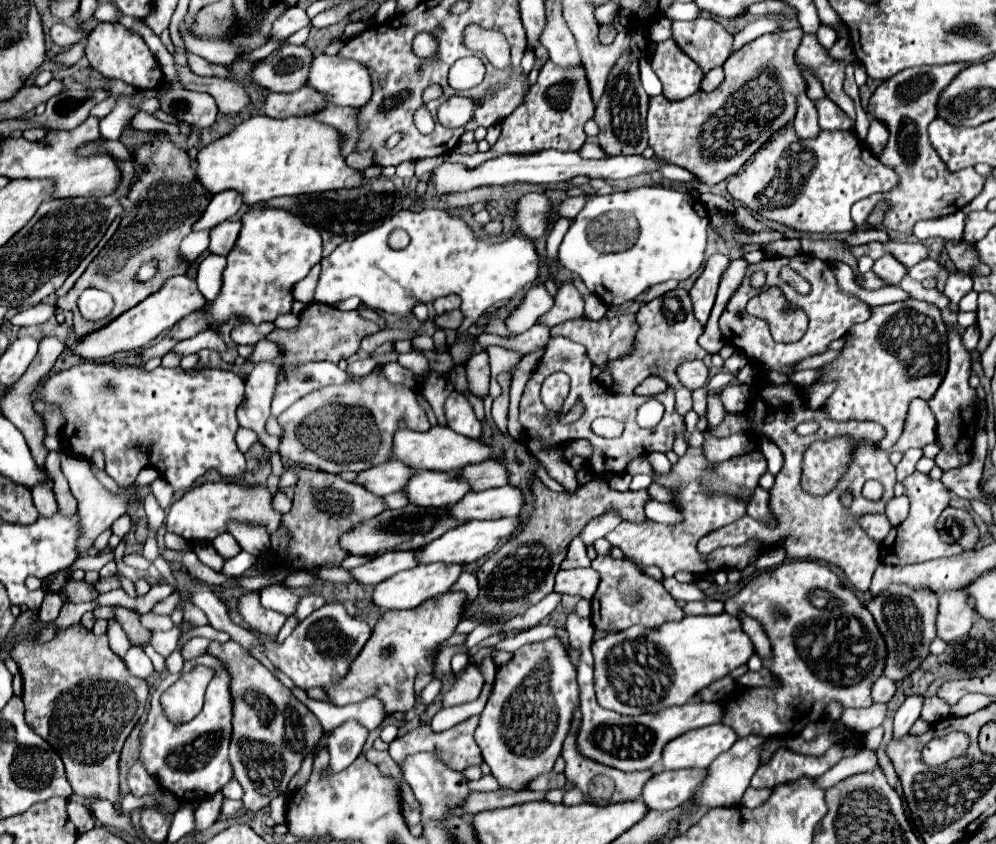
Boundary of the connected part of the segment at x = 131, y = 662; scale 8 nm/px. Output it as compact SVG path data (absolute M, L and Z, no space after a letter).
M130 648L122 660L124 660L126 668L130 670L130 674L136 676L136 678L140 678L140 680L148 680L148 678L154 674L152 662L150 662L150 658L144 654L142 648Z

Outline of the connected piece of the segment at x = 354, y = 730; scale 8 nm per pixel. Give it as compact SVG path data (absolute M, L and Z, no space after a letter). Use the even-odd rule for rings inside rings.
M346 720L342 726L334 728L328 734L328 752L330 752L330 772L340 772L348 768L368 738L368 730L356 720Z

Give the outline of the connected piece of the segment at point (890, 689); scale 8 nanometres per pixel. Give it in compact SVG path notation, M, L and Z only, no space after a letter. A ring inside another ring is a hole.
M880 676L874 684L872 684L872 700L874 702L888 702L890 698L892 698L892 694L894 694L894 688L896 688L896 684L894 682L890 682L888 678L884 678L884 676Z

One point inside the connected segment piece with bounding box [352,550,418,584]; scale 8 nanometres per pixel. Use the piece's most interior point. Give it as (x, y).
(381, 567)

